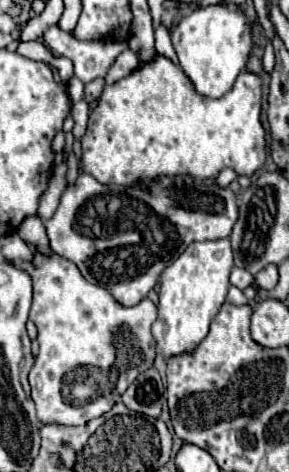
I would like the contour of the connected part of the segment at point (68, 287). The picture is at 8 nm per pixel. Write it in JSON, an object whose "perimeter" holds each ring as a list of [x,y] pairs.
{"perimeter":[[[33,253],[35,259],[31,263],[23,261],[17,267],[25,269],[33,279],[29,319],[39,331],[39,353],[29,373],[29,383],[37,417],[45,425],[85,425],[107,413],[129,383],[153,365],[155,339],[151,325],[157,319],[157,305],[143,299],[133,307],[125,307],[107,289],[89,283],[77,271],[77,265],[65,257]]]}

